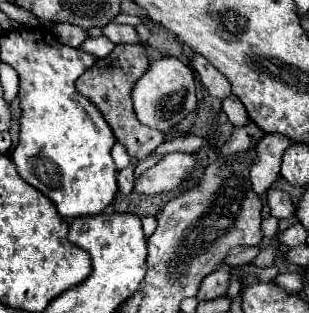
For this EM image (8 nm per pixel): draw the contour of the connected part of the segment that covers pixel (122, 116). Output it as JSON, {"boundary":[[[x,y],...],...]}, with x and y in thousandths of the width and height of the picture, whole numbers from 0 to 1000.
{"boundary":[[[382,141],[375,160],[356,179],[324,185],[311,198],[311,211],[278,224],[252,249],[252,262],[246,262],[246,288],[265,307],[291,313],[330,351],[330,364],[337,364],[343,390],[356,396],[375,447],[440,511],[479,505],[531,454],[531,428],[524,422],[485,415],[479,403],[460,403],[447,390],[447,377],[434,377],[434,345],[427,345],[427,326],[421,326],[421,288],[434,281],[434,262],[447,262],[447,249],[472,230],[479,211],[485,211],[485,198],[479,198],[466,147],[447,147],[447,141]]]}

